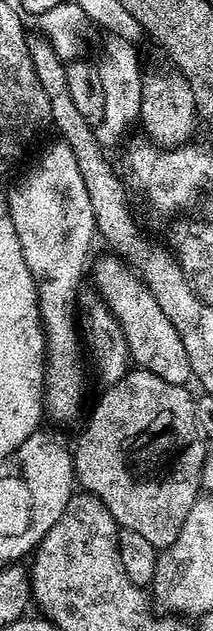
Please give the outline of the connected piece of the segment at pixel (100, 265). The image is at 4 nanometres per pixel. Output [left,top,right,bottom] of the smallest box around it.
[90,252,193,386]

